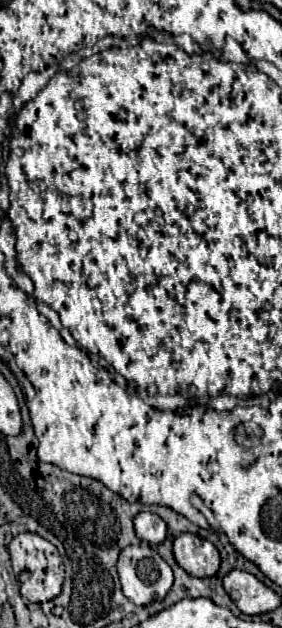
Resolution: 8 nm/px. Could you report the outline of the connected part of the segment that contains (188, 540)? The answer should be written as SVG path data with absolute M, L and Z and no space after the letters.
M180 534L174 538L174 558L196 578L212 578L220 568L220 552L216 546L196 534Z

